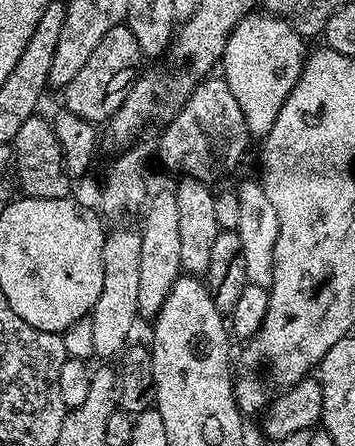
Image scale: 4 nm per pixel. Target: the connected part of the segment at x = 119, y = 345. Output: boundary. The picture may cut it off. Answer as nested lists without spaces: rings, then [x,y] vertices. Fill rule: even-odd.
[[[110,229],[106,233],[103,248],[103,292],[99,292],[99,300],[95,300],[91,315],[95,328],[95,355],[103,356],[105,358],[102,359],[105,360],[120,355],[130,341],[129,333],[132,332],[133,325],[139,322],[139,252],[143,252],[140,229]]]

